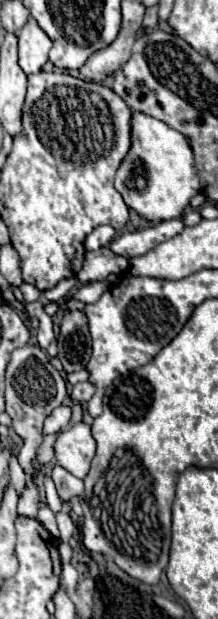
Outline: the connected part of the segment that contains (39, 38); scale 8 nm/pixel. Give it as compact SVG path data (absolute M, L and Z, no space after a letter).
M29 17L27 25L17 33L19 37L19 65L29 73L37 73L47 63L47 53L51 49L51 39L43 29L39 29L37 21Z

